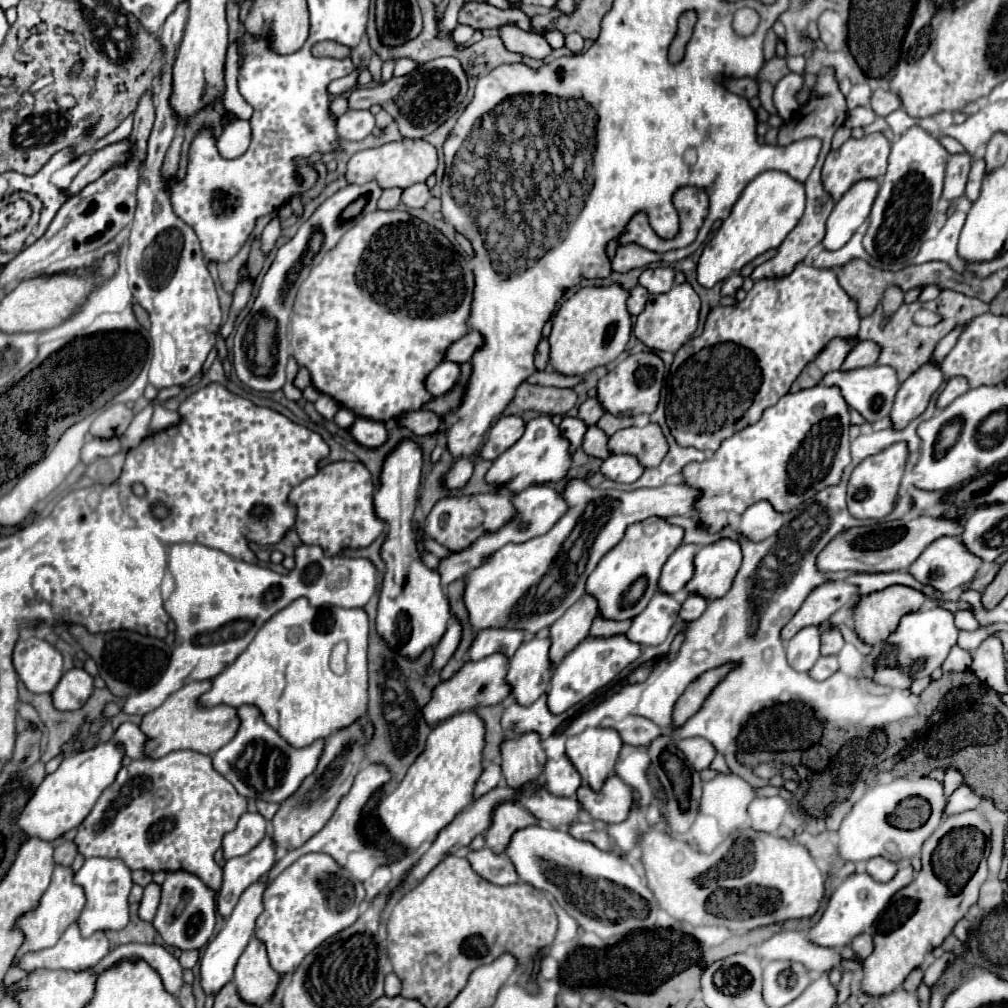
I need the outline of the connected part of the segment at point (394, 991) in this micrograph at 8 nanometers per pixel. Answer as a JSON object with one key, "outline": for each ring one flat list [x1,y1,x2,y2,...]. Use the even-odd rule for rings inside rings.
{"outline":[[389,973,389,975,385,977,385,993,387,993,389,997,393,997,393,995,399,995,399,991,401,991,401,981,399,981,399,977,397,977,395,973]]}

